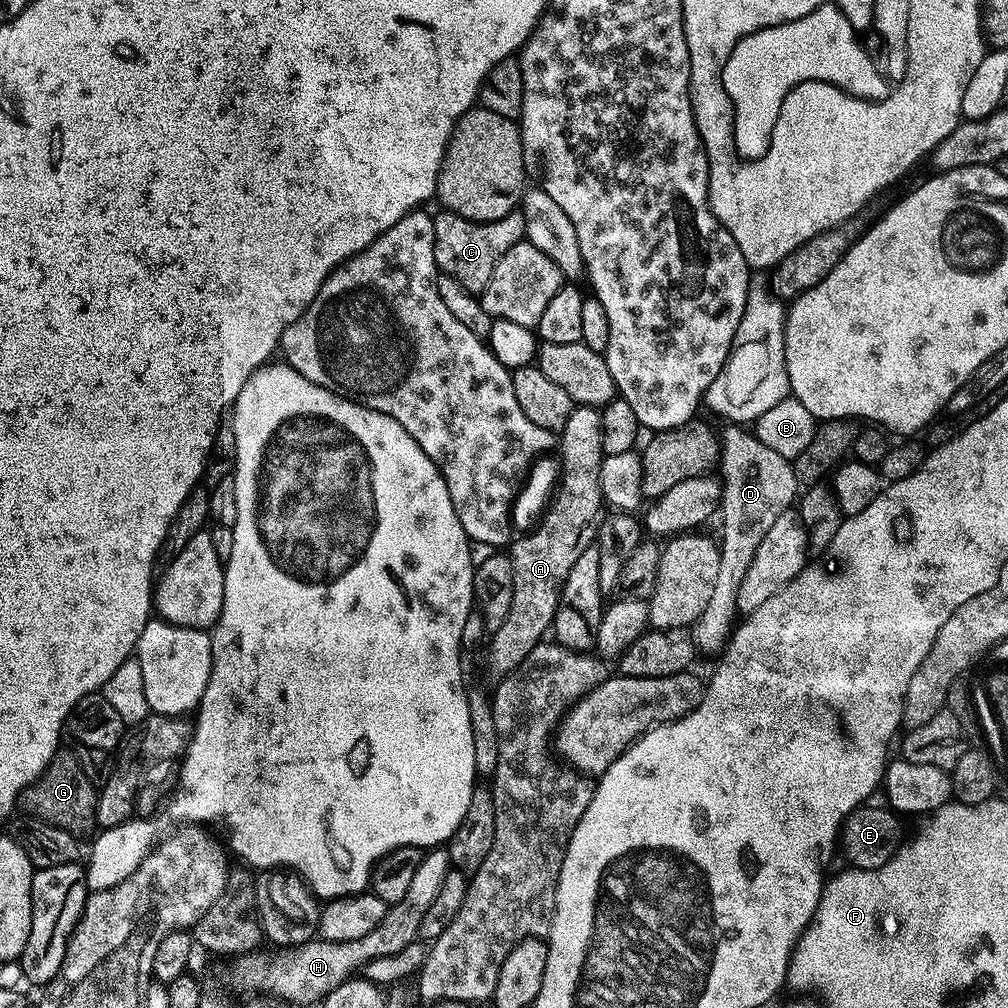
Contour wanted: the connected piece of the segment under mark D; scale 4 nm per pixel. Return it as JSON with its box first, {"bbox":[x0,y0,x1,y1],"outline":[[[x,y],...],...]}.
{"bbox":[691,426,798,658],"outline":[[[728,426],[720,437],[720,468],[724,497],[720,500],[719,515],[724,516],[720,524],[718,547],[720,561],[718,562],[718,579],[710,602],[706,602],[706,610],[698,617],[691,629],[697,649],[713,658],[719,657],[728,647],[728,639],[733,636],[738,623],[738,609],[736,599],[742,578],[746,578],[746,570],[754,562],[754,554],[766,538],[766,530],[774,526],[774,518],[778,514],[789,511],[797,503],[798,485],[796,475],[792,469],[792,461],[782,458],[770,446],[762,446],[762,442],[744,426]]]}

